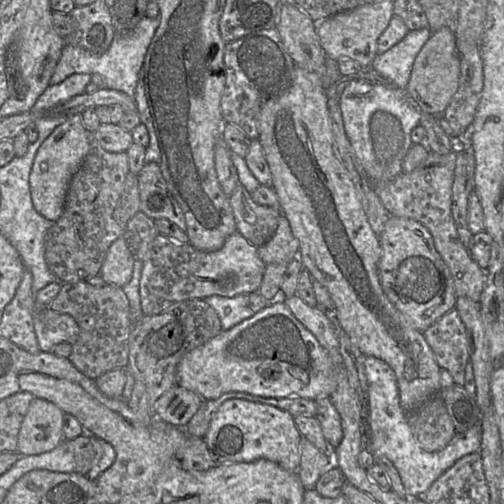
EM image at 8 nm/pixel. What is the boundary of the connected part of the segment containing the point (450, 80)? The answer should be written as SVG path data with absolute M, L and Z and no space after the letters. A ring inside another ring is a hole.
M443 27L433 33L416 56L406 91L412 97L415 108L431 115L442 115L457 91L460 77L460 55L455 33Z

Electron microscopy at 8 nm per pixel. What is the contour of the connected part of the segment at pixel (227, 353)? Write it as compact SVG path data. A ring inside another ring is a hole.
M280 296L276 300L267 303L263 309L254 313L252 317L243 320L228 330L222 330L217 336L213 337L202 346L185 354L177 366L176 385L196 393L202 400L216 399L228 392L242 392L264 398L301 397L314 401L322 398L330 398L331 394L336 389L336 380L333 376L333 363L331 358L327 351L317 341L315 336L291 313L281 298L282 297Z

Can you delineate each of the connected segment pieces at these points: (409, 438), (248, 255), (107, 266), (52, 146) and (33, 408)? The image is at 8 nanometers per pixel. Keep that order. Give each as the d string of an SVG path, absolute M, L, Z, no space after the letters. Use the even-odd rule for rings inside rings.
M363 355L368 382L364 405L364 447L371 453L386 456L397 469L408 496L424 496L430 486L463 456L478 452L481 445L481 424L465 432L456 432L448 445L437 452L427 452L415 441L407 422L407 412L400 403L397 379L392 368L383 360Z
M238 232L230 235L224 245L213 252L198 250L189 242L177 243L159 233L142 260L139 294L143 315L162 314L188 299L203 300L212 295L234 297L257 292L265 270L257 249Z
M119 237L110 245L99 275L105 284L123 287L132 277L134 261L126 239Z
M81 115L69 116L43 141L34 158L29 177L30 193L35 210L56 222L63 213L70 180L89 151L91 135L83 126Z
M35 398L21 424L17 452L39 455L55 449L63 440L64 412L55 404Z

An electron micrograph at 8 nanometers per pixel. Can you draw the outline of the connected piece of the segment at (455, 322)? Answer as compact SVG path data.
M455 308L449 310L422 333L439 367L447 370L457 385L463 385L470 354L459 312Z

